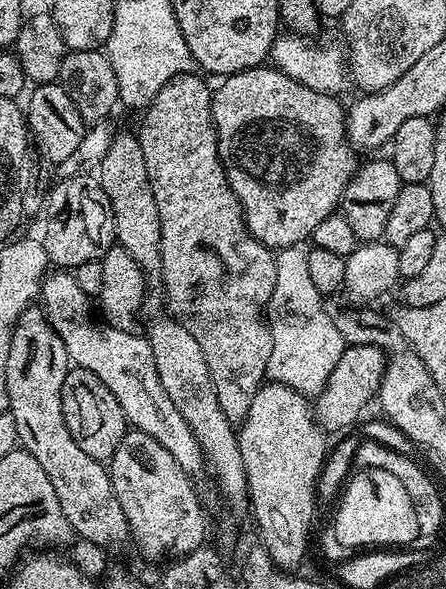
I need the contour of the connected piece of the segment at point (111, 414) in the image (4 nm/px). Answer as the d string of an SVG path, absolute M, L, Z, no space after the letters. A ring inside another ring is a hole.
M77 365L65 378L63 402L66 408L77 407L77 415L70 414L67 418L67 429L71 429L71 437L75 437L79 449L83 449L87 457L95 457L102 461L112 459L127 430L126 408L115 397L115 393L111 393L111 389L107 389L107 385L99 381L95 373L91 373L83 365Z

